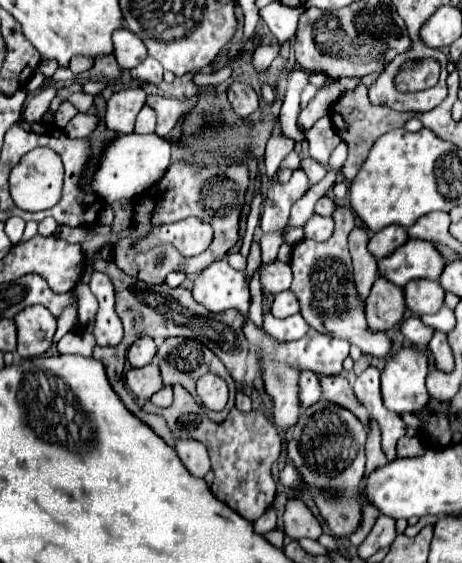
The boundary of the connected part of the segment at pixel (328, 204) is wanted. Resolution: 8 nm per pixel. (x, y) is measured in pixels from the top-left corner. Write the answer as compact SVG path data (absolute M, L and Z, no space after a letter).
M324 195L322 199L318 199L314 213L318 213L318 215L330 215L332 209L334 209L334 199L330 195Z

